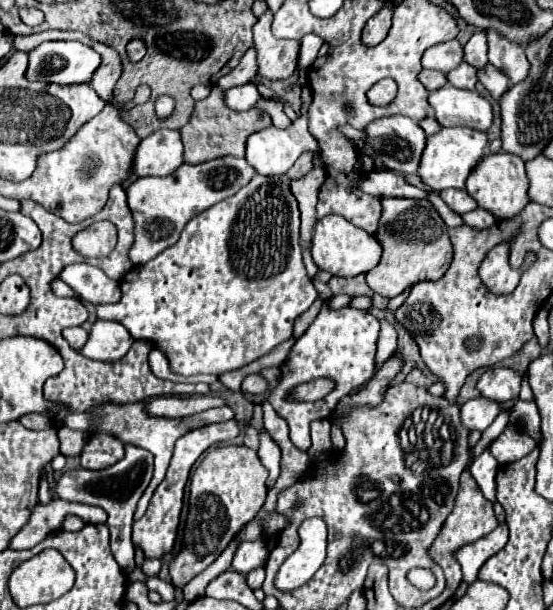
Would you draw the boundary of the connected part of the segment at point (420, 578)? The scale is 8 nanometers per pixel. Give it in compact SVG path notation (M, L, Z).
M413 568L407 572L407 580L419 590L429 590L435 586L435 574L427 568Z

